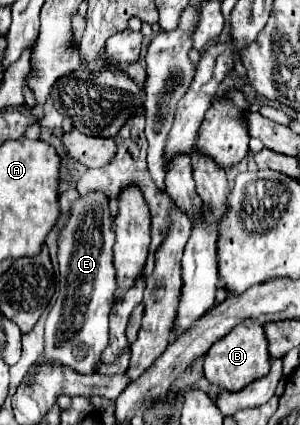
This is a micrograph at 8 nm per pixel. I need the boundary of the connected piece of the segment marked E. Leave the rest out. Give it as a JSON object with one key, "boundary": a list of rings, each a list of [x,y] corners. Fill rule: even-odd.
{"boundary":[[[93,191],[87,195],[81,195],[71,211],[69,211],[69,221],[61,229],[57,237],[57,259],[59,259],[59,287],[61,291],[57,293],[57,299],[53,303],[53,309],[47,315],[45,321],[45,349],[39,357],[37,363],[41,361],[57,361],[63,365],[73,367],[75,371],[83,375],[91,375],[97,371],[101,351],[105,349],[109,341],[109,311],[113,305],[113,293],[117,289],[115,283],[115,267],[113,267],[113,243],[115,243],[115,233],[113,233],[113,217],[109,211],[109,199],[101,191]]]}

